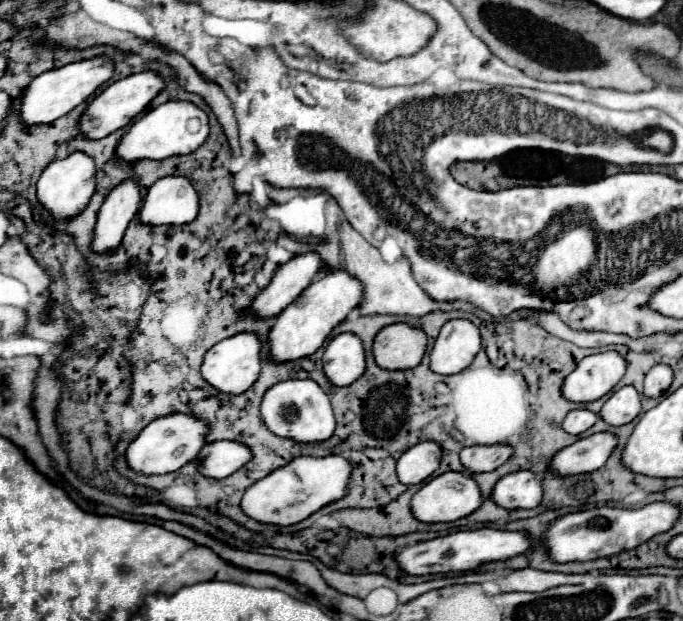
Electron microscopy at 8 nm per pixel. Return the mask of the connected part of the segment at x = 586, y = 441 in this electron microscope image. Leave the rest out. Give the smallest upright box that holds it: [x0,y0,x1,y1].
[549,432,617,476]

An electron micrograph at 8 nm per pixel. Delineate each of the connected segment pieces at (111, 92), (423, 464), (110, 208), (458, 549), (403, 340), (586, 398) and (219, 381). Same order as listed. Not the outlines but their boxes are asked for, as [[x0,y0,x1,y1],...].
[[79,72,165,138],[397,442,441,484],[93,178,141,252],[397,528,533,576],[373,322,427,370],[563,352,627,402],[201,332,263,394]]

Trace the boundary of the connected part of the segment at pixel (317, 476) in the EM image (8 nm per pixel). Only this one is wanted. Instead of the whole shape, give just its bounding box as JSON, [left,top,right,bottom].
[241,454,353,526]

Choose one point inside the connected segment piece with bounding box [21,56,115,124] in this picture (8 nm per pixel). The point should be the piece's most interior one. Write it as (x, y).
(51, 95)

